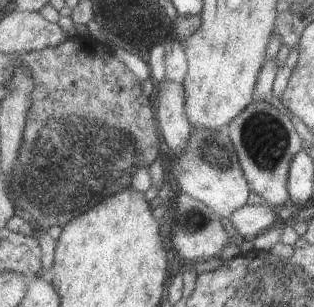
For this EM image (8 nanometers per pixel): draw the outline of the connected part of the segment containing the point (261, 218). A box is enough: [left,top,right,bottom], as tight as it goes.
[227,202,276,239]

